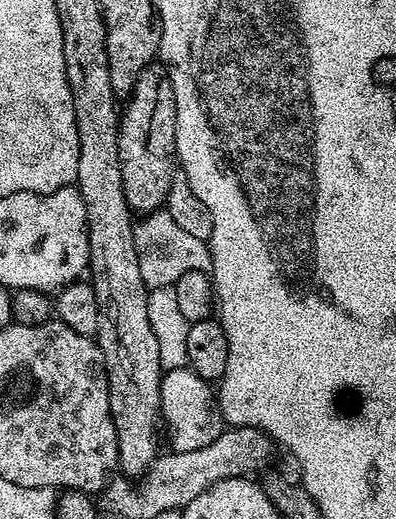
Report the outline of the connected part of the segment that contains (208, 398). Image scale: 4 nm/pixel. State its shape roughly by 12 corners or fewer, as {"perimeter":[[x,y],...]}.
{"perimeter":[[188,366],[164,374],[161,419],[175,451],[225,430],[212,384]]}

